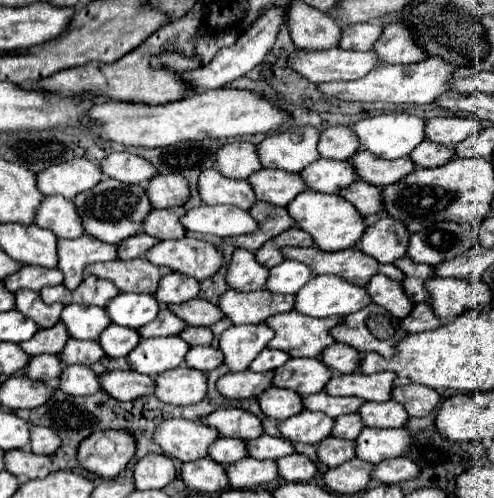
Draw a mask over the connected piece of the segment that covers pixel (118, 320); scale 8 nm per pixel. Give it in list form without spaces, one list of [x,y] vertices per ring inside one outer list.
[[[120,294],[110,300],[106,312],[114,324],[128,328],[142,328],[158,316],[160,304],[154,294]]]

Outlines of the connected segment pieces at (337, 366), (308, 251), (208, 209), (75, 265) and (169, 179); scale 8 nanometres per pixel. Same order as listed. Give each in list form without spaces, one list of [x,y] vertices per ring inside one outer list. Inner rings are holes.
[[[332,344],[322,352],[322,362],[328,364],[338,374],[352,374],[360,370],[362,364],[362,354],[356,348],[350,348],[348,344]]]
[[[316,246],[310,248],[284,248],[282,254],[286,258],[294,258],[298,262],[310,264],[314,274],[336,274],[352,284],[366,286],[374,274],[386,274],[392,280],[402,282],[404,272],[400,272],[394,264],[380,264],[372,256],[366,256],[364,252],[356,248],[338,250],[338,252],[322,252]]]
[[[198,206],[186,212],[182,226],[192,232],[212,236],[242,236],[258,230],[258,222],[240,208],[234,206]]]
[[[94,236],[58,240],[58,270],[64,274],[64,286],[74,290],[84,280],[84,268],[94,262],[118,258],[118,246],[106,244]]]
[[[158,174],[146,184],[146,192],[154,208],[184,206],[190,198],[188,180],[182,174]]]

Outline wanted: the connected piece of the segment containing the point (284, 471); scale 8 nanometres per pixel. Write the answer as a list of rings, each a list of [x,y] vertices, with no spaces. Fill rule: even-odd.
[[[290,454],[286,458],[278,458],[278,472],[284,482],[308,482],[316,476],[316,464],[304,454]]]

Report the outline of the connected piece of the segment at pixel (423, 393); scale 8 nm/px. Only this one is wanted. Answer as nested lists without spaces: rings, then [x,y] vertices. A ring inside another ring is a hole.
[[[408,384],[408,386],[402,386],[402,388],[394,388],[392,398],[396,402],[400,402],[410,416],[430,414],[440,400],[440,396],[434,388],[428,388],[428,386],[422,386],[422,384]]]

